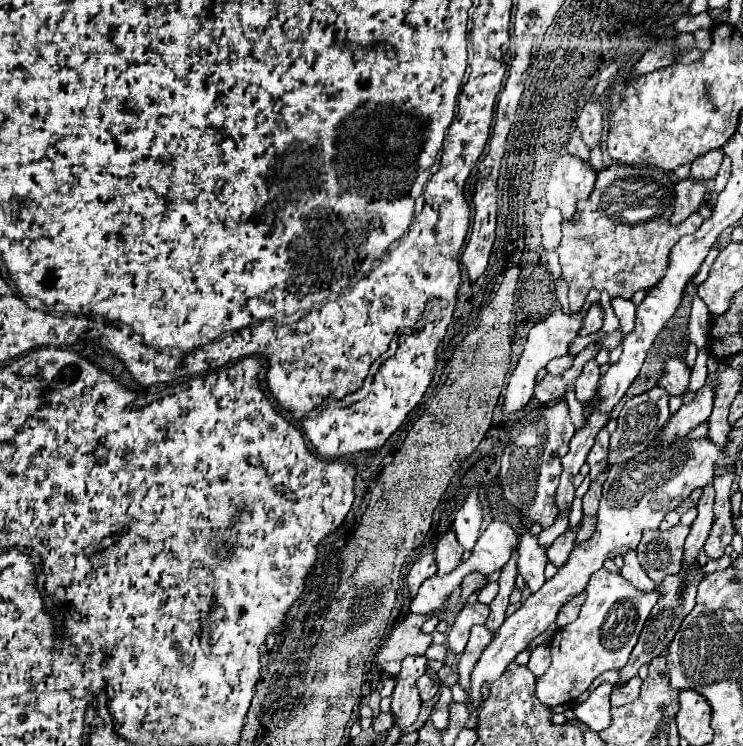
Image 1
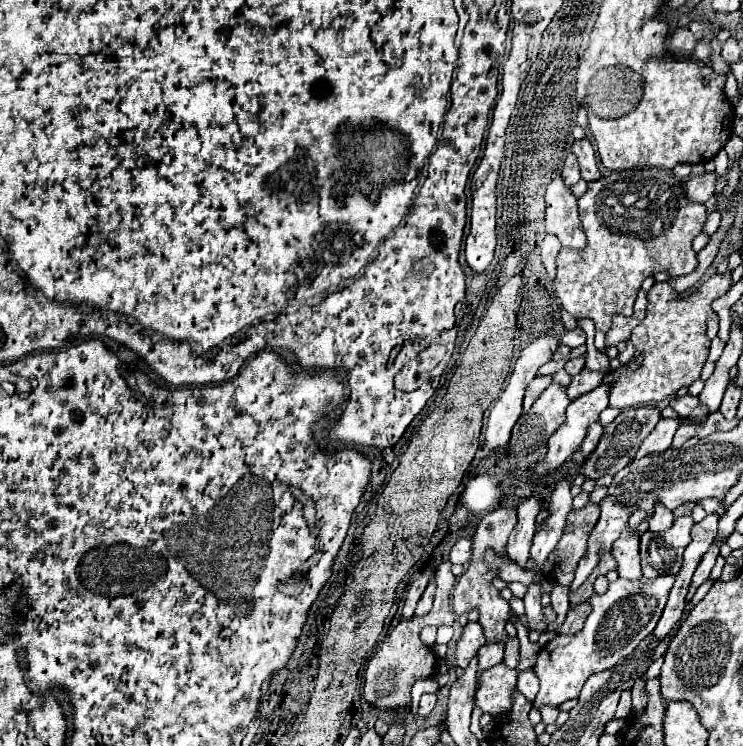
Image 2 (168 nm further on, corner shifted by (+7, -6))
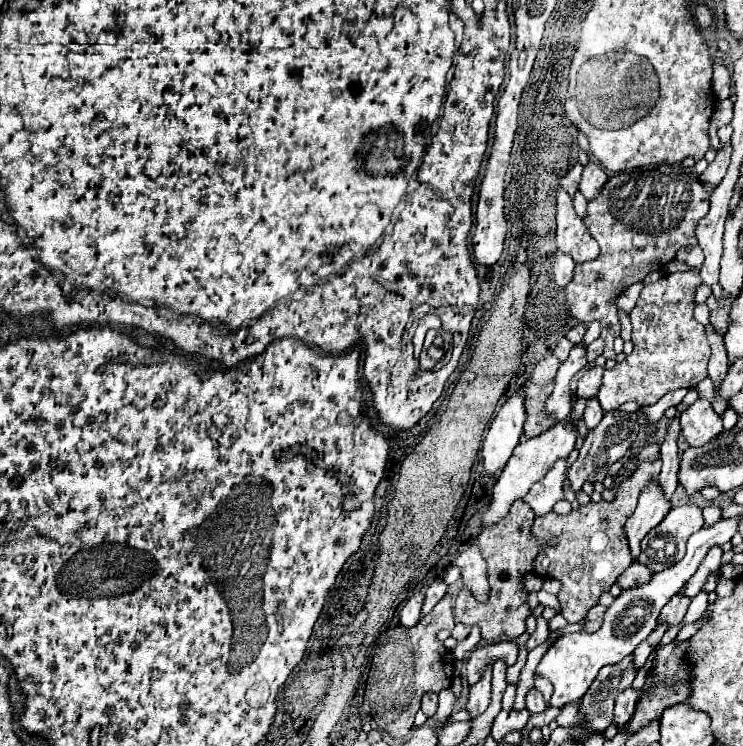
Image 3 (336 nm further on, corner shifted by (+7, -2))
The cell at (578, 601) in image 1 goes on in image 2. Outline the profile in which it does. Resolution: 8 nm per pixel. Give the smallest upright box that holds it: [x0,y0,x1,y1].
[556,603,592,633]

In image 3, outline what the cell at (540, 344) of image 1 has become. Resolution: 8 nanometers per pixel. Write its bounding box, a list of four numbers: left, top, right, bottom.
[482,389,526,475]

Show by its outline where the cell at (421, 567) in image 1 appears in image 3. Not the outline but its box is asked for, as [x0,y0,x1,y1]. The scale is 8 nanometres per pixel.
[400,593,424,627]

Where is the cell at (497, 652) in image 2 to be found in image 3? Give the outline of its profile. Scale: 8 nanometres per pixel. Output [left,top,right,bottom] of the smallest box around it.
[466,667,492,717]

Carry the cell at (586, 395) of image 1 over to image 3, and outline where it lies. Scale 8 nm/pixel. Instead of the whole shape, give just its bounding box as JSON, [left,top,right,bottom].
[578,367,604,399]

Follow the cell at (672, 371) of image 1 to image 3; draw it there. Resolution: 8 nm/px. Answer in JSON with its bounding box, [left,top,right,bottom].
[680,399,724,447]

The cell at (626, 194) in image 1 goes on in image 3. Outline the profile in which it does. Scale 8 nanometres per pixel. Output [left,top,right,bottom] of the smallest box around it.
[566,165,710,359]

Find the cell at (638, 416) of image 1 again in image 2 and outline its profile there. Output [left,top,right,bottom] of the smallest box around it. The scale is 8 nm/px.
[578,405,660,479]

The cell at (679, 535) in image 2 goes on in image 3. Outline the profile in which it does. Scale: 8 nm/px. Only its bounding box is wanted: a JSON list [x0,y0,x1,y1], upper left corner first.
[638,505,704,571]

